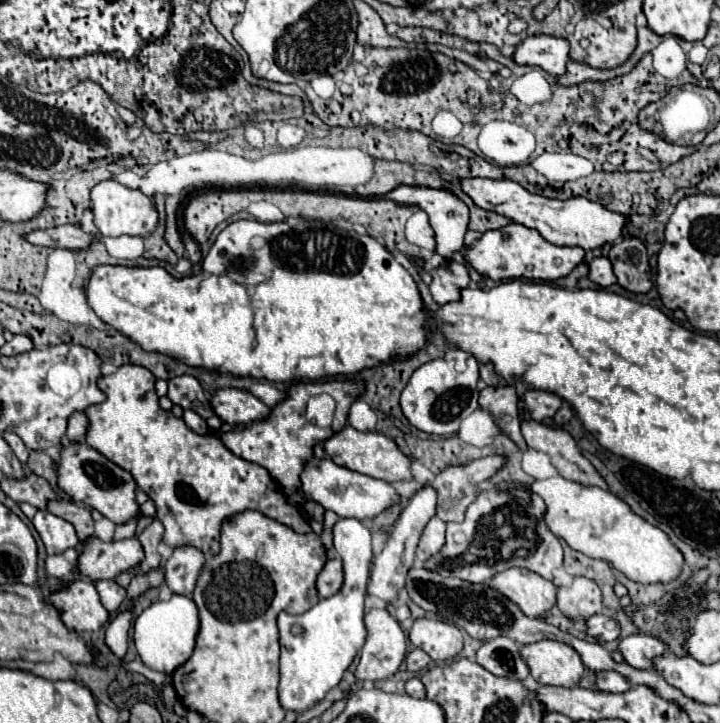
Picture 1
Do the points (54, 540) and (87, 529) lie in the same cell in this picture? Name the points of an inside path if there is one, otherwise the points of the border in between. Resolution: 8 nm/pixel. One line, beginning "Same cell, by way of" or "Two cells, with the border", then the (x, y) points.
Two cells, with the border (46, 510), (71, 523), (77, 532), (80, 542)

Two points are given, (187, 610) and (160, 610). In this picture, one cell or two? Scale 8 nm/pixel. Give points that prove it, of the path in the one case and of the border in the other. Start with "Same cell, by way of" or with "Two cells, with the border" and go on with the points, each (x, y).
Same cell, by way of (173, 611)

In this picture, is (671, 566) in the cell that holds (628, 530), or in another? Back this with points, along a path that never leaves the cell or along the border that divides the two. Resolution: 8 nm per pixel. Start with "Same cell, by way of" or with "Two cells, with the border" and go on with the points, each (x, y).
Same cell, by way of (647, 553)

